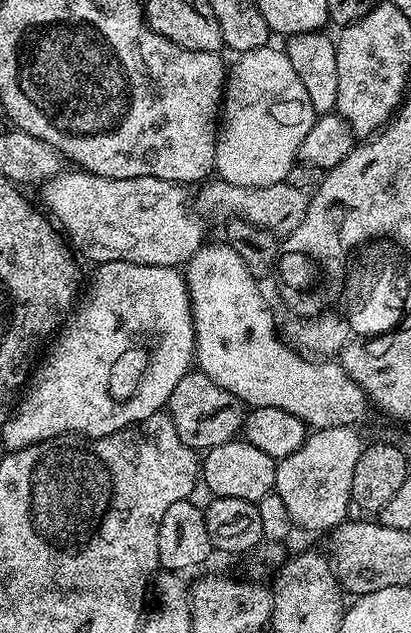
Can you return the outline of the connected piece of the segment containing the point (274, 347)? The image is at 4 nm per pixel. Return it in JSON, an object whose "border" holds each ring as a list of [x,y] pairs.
{"border":[[[205,243],[193,255],[186,266],[188,294],[192,304],[192,318],[196,332],[195,364],[199,372],[204,373],[218,387],[230,391],[245,406],[282,407],[282,411],[290,411],[290,415],[298,415],[305,425],[313,430],[329,429],[330,427],[359,426],[359,421],[370,410],[368,396],[346,375],[339,363],[321,363],[311,356],[305,355],[287,344],[278,332],[278,321],[260,290],[261,282],[242,263],[242,255],[234,251],[226,243],[211,245]]]}

